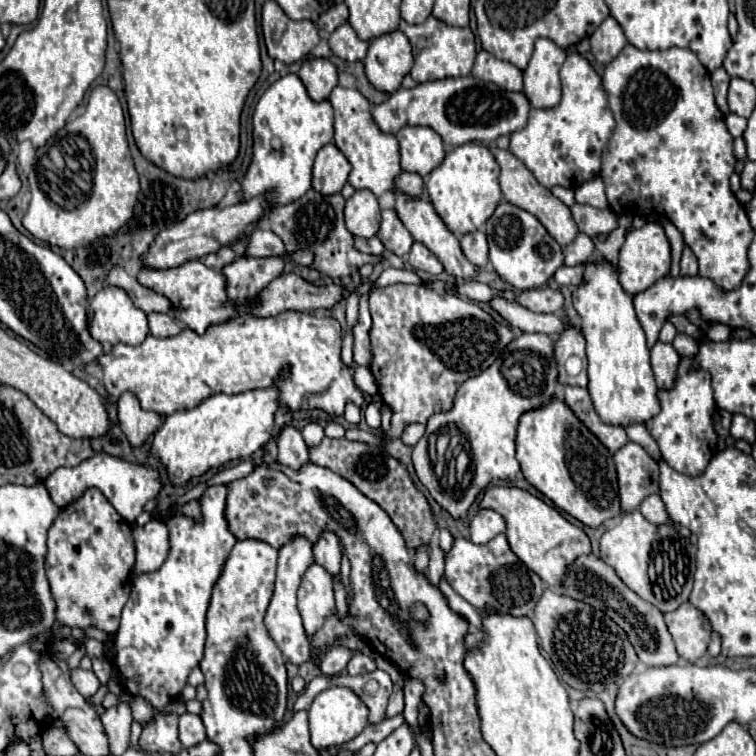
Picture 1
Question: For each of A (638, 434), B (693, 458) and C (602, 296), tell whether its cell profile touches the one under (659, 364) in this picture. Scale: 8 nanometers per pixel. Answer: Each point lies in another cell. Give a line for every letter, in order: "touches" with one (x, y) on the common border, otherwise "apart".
A: apart
B: touches (676, 378)
C: touches (652, 370)

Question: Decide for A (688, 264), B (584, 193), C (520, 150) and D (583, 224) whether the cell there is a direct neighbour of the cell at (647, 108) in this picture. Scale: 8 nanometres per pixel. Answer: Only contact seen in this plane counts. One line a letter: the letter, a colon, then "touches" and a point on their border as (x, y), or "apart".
A: touches (695, 256)
B: touches (604, 190)
C: touches (614, 121)
D: touches (613, 211)

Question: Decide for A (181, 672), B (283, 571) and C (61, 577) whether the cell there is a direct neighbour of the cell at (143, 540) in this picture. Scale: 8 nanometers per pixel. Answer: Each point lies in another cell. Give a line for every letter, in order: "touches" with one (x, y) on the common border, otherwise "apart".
A: touches (166, 558)
B: apart
C: touches (134, 549)

